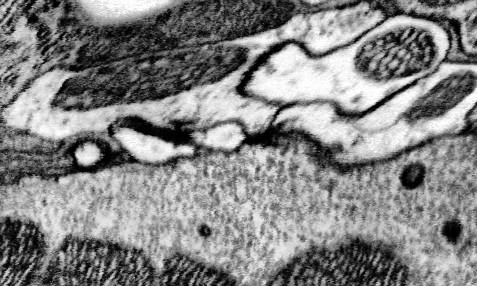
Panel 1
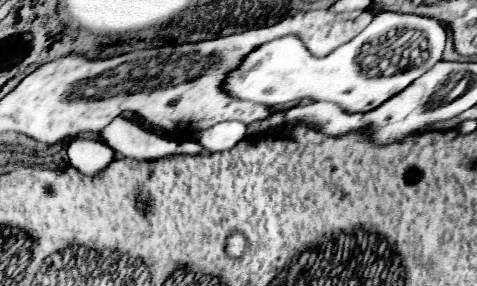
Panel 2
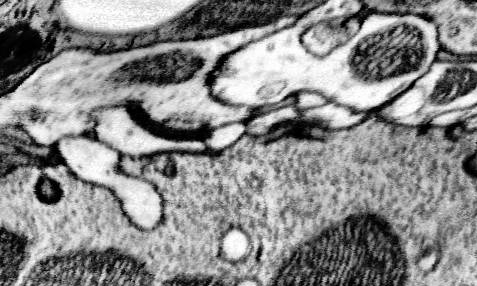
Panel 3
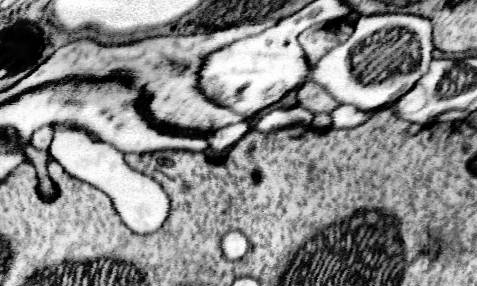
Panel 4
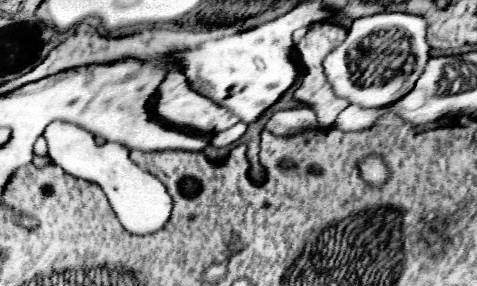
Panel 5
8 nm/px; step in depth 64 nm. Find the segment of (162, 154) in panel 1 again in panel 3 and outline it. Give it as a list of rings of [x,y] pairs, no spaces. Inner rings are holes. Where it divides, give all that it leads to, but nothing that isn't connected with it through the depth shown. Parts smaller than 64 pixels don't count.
[[[112,106],[112,108],[100,108],[98,112],[94,112],[98,124],[94,128],[94,134],[100,142],[108,144],[110,148],[118,150],[122,156],[134,156],[134,158],[142,158],[142,156],[152,156],[152,154],[160,154],[160,152],[204,152],[206,144],[200,142],[198,138],[182,138],[182,140],[170,140],[150,128],[146,128],[144,124],[140,124],[132,112],[126,106]]]

